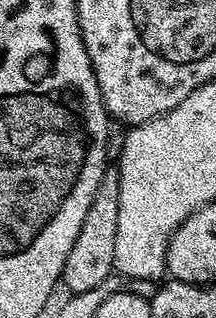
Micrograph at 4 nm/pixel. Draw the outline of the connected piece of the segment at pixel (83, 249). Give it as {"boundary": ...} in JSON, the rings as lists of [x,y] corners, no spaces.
{"boundary":[[[108,170],[101,178],[101,186],[97,186],[97,194],[93,198],[93,206],[89,206],[89,214],[85,214],[85,222],[81,222],[81,234],[77,234],[77,242],[73,242],[69,258],[65,258],[61,284],[68,288],[68,293],[93,290],[93,286],[101,286],[101,282],[112,279],[115,272],[113,246],[117,246],[117,198],[120,196],[119,173]]]}

